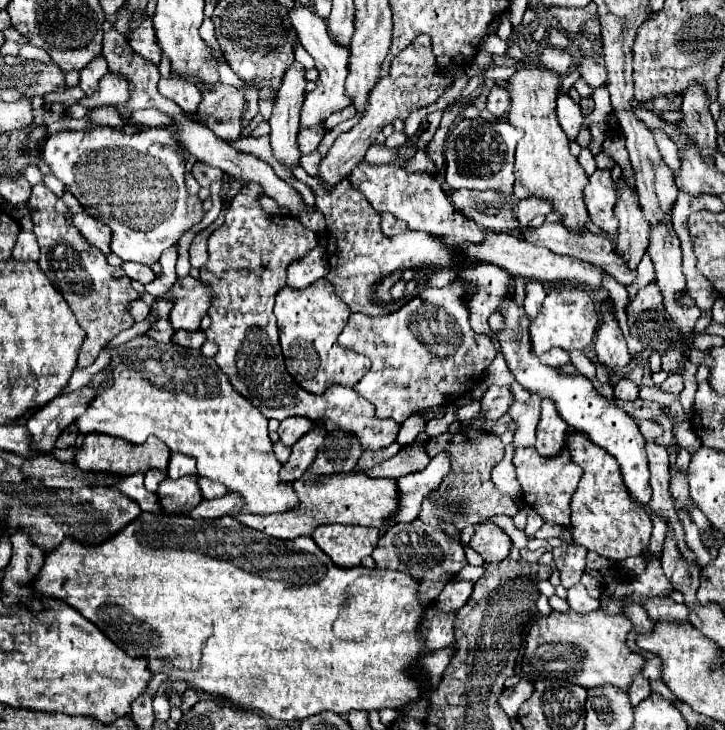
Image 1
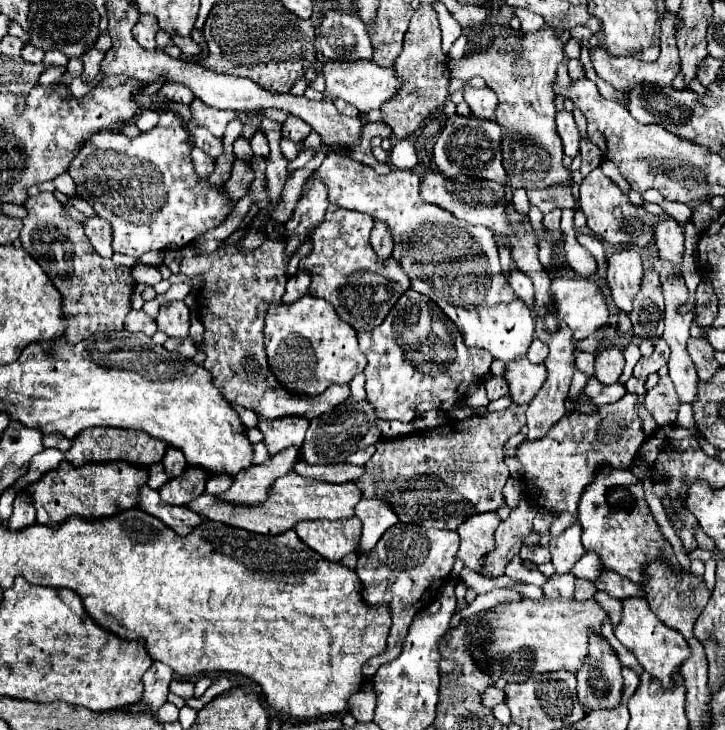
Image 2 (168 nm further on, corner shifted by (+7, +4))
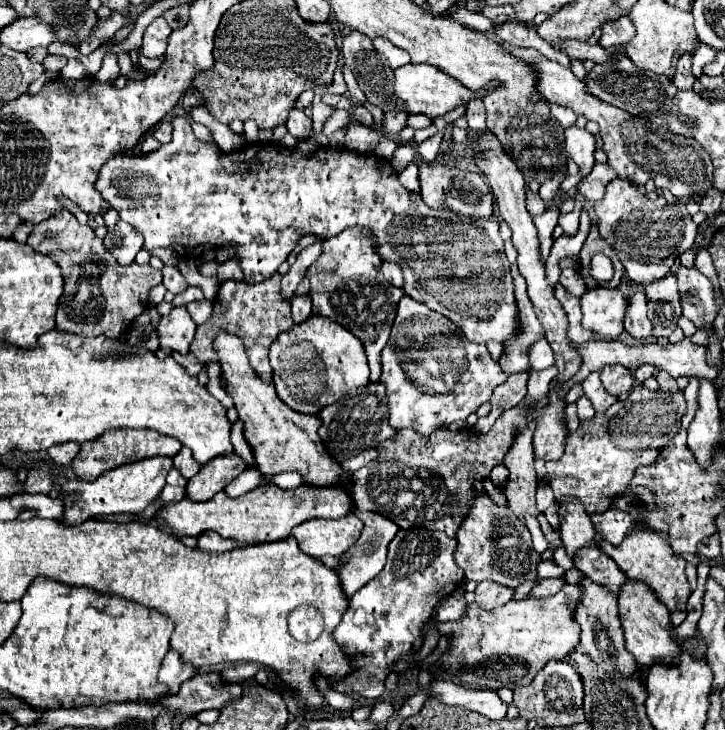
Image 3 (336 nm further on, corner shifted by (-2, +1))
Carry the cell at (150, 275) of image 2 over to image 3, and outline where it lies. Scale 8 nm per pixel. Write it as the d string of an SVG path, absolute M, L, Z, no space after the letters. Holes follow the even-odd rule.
M165 266L163 268L163 286L173 294L181 294L187 288L187 282L175 266Z

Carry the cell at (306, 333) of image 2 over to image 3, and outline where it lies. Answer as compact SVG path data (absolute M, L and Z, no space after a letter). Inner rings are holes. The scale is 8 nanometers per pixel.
M311 316L303 324L281 332L269 348L269 360L277 396L301 414L317 414L323 406L337 402L349 390L367 386L369 382L363 344L343 326L323 316Z

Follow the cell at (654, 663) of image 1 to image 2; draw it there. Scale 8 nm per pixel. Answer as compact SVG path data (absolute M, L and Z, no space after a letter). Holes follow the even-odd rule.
M596 591L594 601L608 613L608 617L612 621L612 629L616 629L618 623L620 623L620 619L622 619L622 601L620 599L614 599L606 591Z

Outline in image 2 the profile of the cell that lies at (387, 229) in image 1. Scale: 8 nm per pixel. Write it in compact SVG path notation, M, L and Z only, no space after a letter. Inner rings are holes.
M374 221L374 229L372 229L372 237L370 237L374 251L382 257L388 259L394 247L394 239L390 237L390 227L386 227L382 221Z

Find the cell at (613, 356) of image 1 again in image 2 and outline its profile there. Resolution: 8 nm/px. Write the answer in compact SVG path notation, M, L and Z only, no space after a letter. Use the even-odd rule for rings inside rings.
M608 345L608 347L602 347L596 353L596 373L594 373L594 377L600 383L604 383L604 385L616 383L618 377L622 375L622 369L624 369L624 355L622 355L620 347Z

